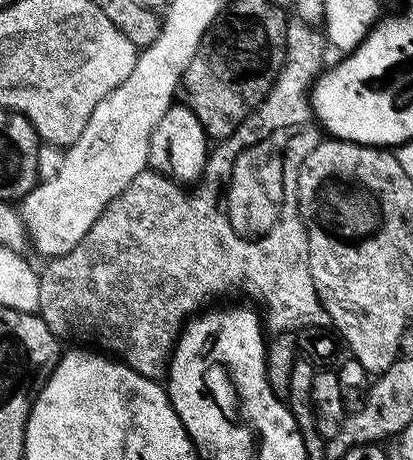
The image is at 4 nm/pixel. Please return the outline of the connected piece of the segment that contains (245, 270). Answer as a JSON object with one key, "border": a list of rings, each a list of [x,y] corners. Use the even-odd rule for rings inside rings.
{"border":[[[299,19],[289,20],[286,27],[286,43],[284,44],[284,65],[276,76],[272,90],[268,92],[263,103],[240,124],[238,131],[234,131],[234,135],[219,142],[209,152],[208,161],[204,165],[204,176],[195,182],[193,189],[196,190],[193,193],[187,193],[184,190],[187,188],[181,187],[171,177],[164,177],[155,171],[139,173],[130,183],[130,187],[126,187],[126,191],[122,191],[122,195],[115,197],[102,211],[102,215],[98,215],[94,227],[90,227],[90,231],[86,231],[86,235],[82,239],[82,243],[78,243],[78,247],[74,247],[66,255],[51,258],[45,264],[48,266],[45,267],[44,273],[42,269],[39,274],[40,308],[38,316],[48,324],[52,334],[61,339],[67,338],[66,336],[84,336],[88,341],[97,341],[101,345],[99,348],[105,354],[111,355],[115,360],[123,361],[138,375],[159,382],[167,374],[168,363],[172,360],[172,351],[176,348],[176,340],[180,337],[180,330],[184,328],[189,318],[199,314],[205,307],[211,306],[213,304],[211,301],[215,297],[222,296],[227,289],[245,289],[250,296],[260,297],[261,303],[264,304],[262,321],[269,334],[295,333],[305,325],[324,327],[329,324],[328,313],[324,310],[323,303],[320,302],[320,296],[314,287],[314,279],[310,275],[308,240],[304,230],[304,220],[300,218],[298,195],[296,194],[302,163],[306,159],[306,155],[310,155],[310,151],[314,151],[314,147],[318,147],[322,140],[322,130],[312,113],[310,94],[312,85],[326,65],[324,47],[326,48],[325,34],[315,24]]]}

